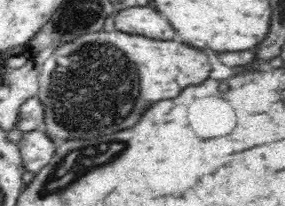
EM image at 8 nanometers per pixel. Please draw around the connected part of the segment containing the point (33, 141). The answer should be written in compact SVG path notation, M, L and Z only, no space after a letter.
M42 129L24 133L18 142L18 148L22 155L24 171L28 171L34 177L52 159L57 148L55 143Z

